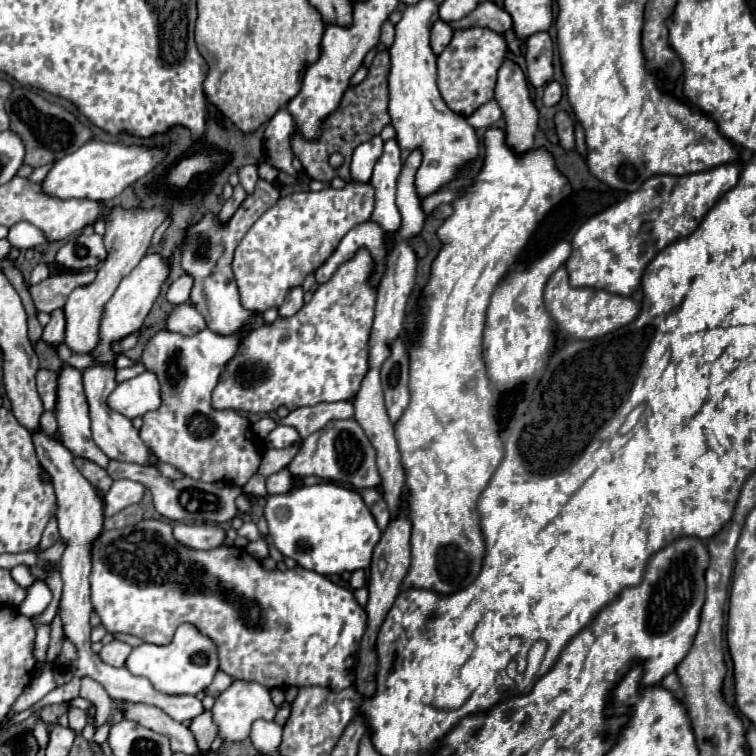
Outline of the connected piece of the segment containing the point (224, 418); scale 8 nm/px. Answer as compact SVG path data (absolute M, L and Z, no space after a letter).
M208 328L194 336L182 336L178 332L164 330L164 332L156 332L150 338L140 358L146 370L158 374L162 386L162 406L142 416L144 424L140 428L140 436L146 442L146 446L158 456L160 462L172 464L174 468L178 468L190 478L206 480L206 482L224 480L226 484L232 486L244 486L258 472L258 466L262 462L262 446L258 442L258 436L252 434L250 420L234 410L212 408L212 390L218 384L222 368L236 354L238 344L240 344L238 336L218 336Z

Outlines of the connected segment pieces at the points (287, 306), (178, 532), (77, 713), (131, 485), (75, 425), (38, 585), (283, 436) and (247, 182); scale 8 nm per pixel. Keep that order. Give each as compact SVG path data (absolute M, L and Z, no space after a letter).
M294 288L294 290L290 290L290 294L286 296L286 300L284 300L284 304L280 306L278 314L280 314L282 318L290 318L290 316L294 316L294 314L298 312L298 308L302 308L302 304L304 304L302 298L304 298L302 288Z
M176 524L174 538L194 550L218 548L224 542L224 530L210 524Z
M70 708L68 710L68 720L70 720L70 728L76 734L82 734L82 730L86 726L86 712L80 710L80 708Z
M114 480L112 488L104 496L104 516L114 516L122 508L138 504L144 496L144 486L134 480Z
M66 366L60 374L58 374L58 404L56 404L56 418L58 418L58 428L62 434L62 444L80 458L92 460L98 466L106 468L106 464L110 462L110 458L94 444L94 440L90 438L90 414L88 414L88 402L84 396L84 386L82 386L82 372Z
M36 578L28 588L26 588L26 598L24 602L18 606L18 610L28 616L30 620L38 618L46 608L48 604L52 602L52 590L48 586L46 580L42 578Z
M276 426L268 436L266 436L266 446L268 448L288 448L290 444L298 442L300 436L292 426Z
M244 166L244 168L240 168L240 170L238 170L238 176L240 176L240 184L242 184L242 188L246 190L246 194L254 192L256 182L258 182L256 166Z

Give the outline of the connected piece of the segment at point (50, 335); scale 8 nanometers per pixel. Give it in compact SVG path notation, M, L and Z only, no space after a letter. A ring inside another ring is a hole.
M62 310L52 312L52 320L44 326L42 340L50 348L58 348L64 342L64 312Z

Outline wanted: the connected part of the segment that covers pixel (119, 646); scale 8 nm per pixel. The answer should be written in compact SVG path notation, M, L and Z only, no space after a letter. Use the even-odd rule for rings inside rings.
M114 640L110 644L104 644L102 650L100 650L100 658L110 664L110 666L124 666L126 658L130 656L132 652L132 646L126 644L126 642L120 642L120 640Z

